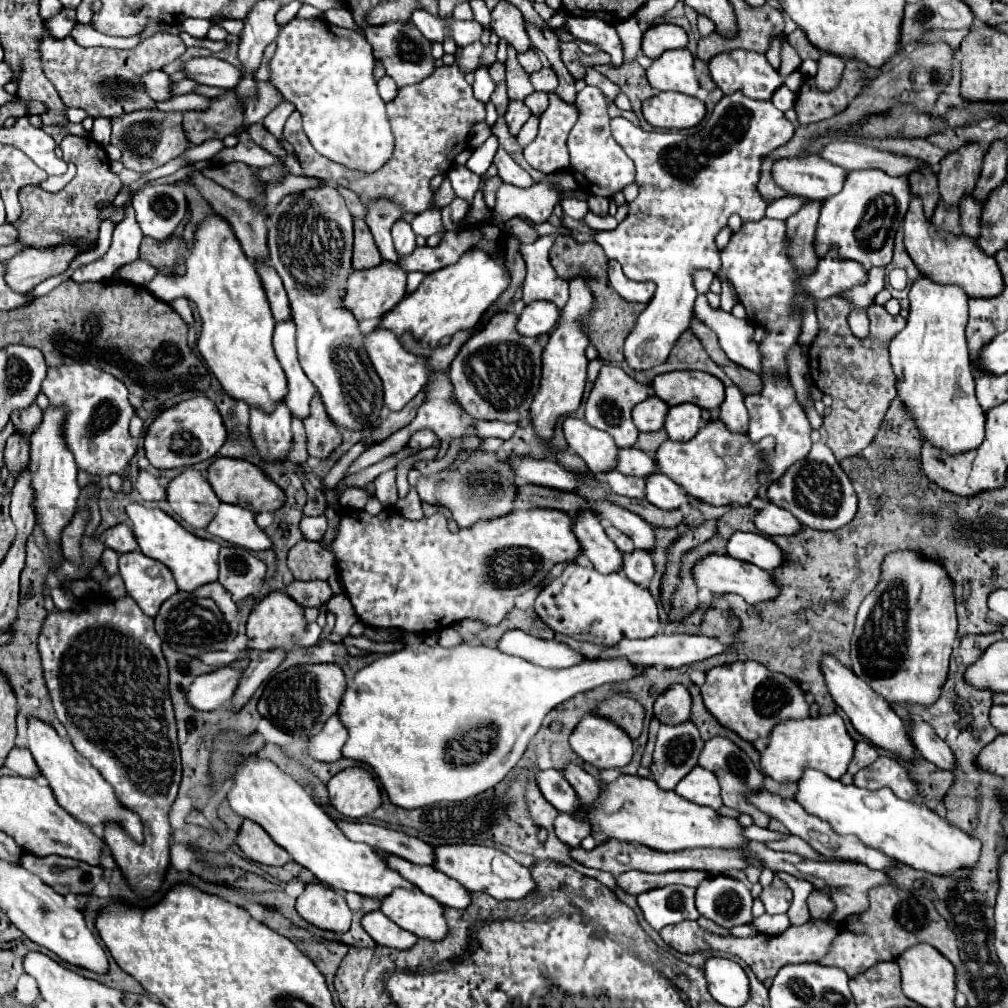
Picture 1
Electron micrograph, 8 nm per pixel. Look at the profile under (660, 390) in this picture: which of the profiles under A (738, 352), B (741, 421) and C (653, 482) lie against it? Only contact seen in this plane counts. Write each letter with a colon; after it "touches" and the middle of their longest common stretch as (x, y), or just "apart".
A: apart
B: touches (722, 401)
C: apart

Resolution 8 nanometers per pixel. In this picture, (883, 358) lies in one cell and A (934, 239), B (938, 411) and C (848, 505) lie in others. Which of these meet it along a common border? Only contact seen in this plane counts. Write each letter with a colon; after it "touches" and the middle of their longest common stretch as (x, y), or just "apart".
A: apart
B: touches (890, 358)
C: touches (831, 451)

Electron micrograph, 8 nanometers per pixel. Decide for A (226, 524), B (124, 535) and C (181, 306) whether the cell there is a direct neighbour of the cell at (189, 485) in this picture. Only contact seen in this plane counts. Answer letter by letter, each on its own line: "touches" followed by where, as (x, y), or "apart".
A: touches (213, 516)
B: apart
C: apart

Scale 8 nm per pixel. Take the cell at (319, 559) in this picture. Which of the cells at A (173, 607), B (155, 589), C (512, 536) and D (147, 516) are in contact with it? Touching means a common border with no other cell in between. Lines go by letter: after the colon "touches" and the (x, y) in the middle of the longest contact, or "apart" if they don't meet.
A: apart
B: apart
C: touches (334, 558)
D: apart

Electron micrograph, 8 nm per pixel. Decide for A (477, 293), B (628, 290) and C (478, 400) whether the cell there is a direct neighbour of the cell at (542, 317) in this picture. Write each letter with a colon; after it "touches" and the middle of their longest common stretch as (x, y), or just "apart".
A: apart
B: apart
C: touches (526, 335)

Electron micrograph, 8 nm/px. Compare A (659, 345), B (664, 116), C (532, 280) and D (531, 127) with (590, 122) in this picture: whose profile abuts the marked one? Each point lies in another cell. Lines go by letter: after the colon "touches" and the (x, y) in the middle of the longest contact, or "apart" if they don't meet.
A: touches (623, 150)
B: apart
C: apart
D: apart

